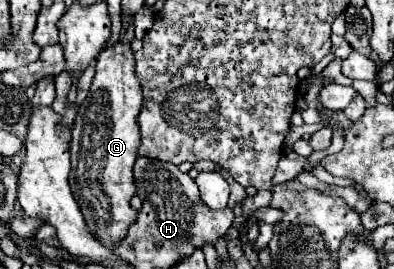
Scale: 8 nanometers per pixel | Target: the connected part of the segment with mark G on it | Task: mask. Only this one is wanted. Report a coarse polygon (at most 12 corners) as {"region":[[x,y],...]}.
{"region":[[103,50],[71,138],[69,186],[99,238],[137,218],[141,90]]}

